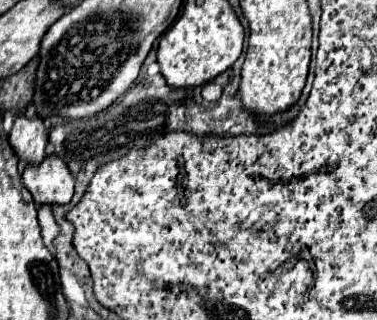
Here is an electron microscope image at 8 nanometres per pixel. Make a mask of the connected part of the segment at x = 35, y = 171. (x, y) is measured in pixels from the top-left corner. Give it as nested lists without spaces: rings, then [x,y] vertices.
[[[57,155],[45,157],[41,163],[27,163],[23,185],[31,191],[37,205],[69,203],[73,197],[73,175]]]

